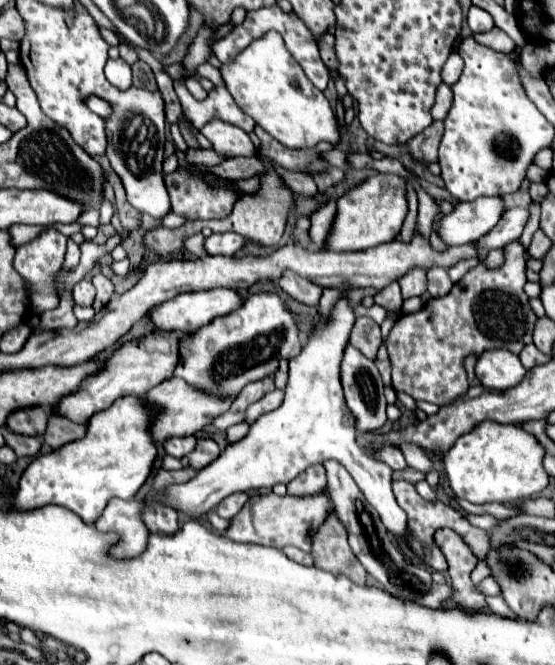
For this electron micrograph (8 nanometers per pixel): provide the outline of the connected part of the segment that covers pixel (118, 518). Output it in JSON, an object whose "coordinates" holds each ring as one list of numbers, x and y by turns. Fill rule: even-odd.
{"coordinates":[[112,499,104,513,96,519,100,531,120,533,120,545,112,549,116,557,136,557,144,551,144,545,148,541,148,529,140,519,142,507,144,501]]}

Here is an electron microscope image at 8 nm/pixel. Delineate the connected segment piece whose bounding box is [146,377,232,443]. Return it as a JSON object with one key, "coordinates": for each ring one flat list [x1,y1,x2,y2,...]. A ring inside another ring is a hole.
{"coordinates":[[172,377,170,381,164,381,160,385,156,385,146,399,150,399,152,403,158,403,162,407,162,411,156,415,154,423,152,423,152,435,158,443,170,439,170,437,180,437,180,435,194,435,196,431,204,429,206,425,210,425,216,417,220,417,222,413,226,413,232,405,232,399,226,397,216,397,216,395,208,395,206,391,200,391,194,385,188,385,184,379,180,377]]}

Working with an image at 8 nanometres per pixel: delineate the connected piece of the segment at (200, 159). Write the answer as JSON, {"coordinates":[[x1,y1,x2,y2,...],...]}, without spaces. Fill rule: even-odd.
{"coordinates":[[201,148,201,149,188,149,186,153,186,158,188,164,190,165,203,164,206,166,215,166,229,159,230,157,219,154,214,150]]}

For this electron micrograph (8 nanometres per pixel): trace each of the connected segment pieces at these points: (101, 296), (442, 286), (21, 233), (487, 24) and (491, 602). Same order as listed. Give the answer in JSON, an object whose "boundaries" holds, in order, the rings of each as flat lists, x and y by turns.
{"boundaries":[[[98,273,94,279,92,279,92,283,94,283,94,287,96,287,96,299,94,299,94,309,96,311,100,311,108,301,110,301,110,297,114,295,114,285,112,285,112,281,110,279,106,279,102,273]],[[436,267,427,272,427,291,431,297,441,297,450,292,453,287,447,270]],[[14,225,8,233,10,233,10,243,14,245,14,247,18,247,18,245,24,245,24,243,28,243,28,241,32,241,34,237,38,237,42,231,46,231,46,229,50,229,50,227,38,227,38,225]],[[474,5,470,7,466,19,468,19,468,25,470,25,470,29,474,33,486,33,486,31,490,31,494,27,494,21,492,21,490,13,486,13,484,9,474,7]],[[496,595,496,597,486,597,486,601,488,601,488,607,490,607,492,613,496,613,496,615,500,615,500,617,514,617,514,619,516,619,516,615,510,611,510,607,504,603,504,599,502,599,500,595]]]}

